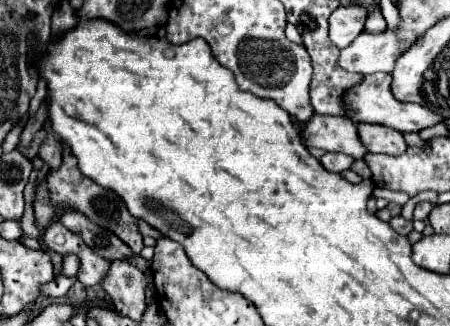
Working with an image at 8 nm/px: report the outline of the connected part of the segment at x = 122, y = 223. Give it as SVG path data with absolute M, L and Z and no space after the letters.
M64 149L64 163L62 163L62 167L58 171L50 171L50 175L48 175L48 189L50 189L52 203L56 207L72 207L76 211L86 213L92 221L96 221L96 225L116 233L136 255L142 251L142 247L144 247L142 245L142 235L138 233L136 219L130 217L126 205L120 203L120 197L116 197L116 193L106 191L100 185L96 185L94 181L90 181L88 177L80 175L78 167L76 167L76 159L68 153L68 149Z

